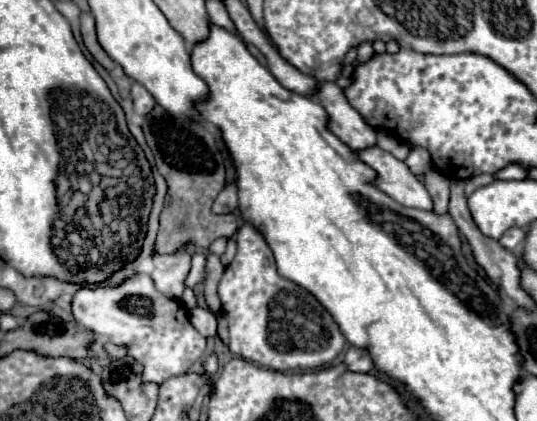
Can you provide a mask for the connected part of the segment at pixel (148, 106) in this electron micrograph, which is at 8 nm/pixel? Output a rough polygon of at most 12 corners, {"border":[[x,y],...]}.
{"border":[[137,82],[131,88],[135,112],[147,116],[155,106],[153,96]]}

